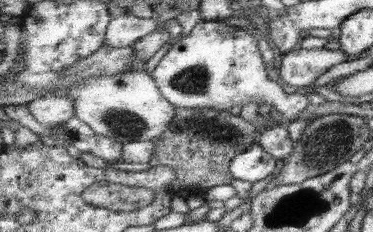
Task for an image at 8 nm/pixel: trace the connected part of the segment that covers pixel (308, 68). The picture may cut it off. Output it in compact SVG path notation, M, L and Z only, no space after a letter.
M324 48L287 52L281 61L279 74L281 80L295 88L307 87L315 83L323 73L339 63L349 62L343 50Z

